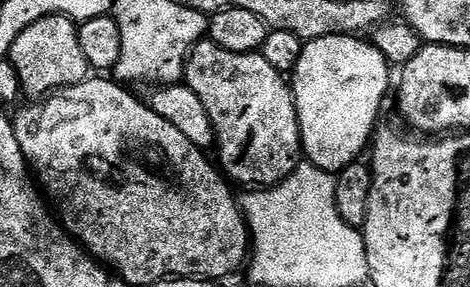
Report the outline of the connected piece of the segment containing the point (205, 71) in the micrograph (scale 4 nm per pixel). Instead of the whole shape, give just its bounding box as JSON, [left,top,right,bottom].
[184,38,303,190]

